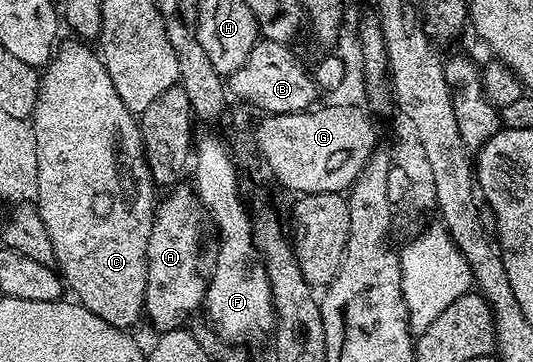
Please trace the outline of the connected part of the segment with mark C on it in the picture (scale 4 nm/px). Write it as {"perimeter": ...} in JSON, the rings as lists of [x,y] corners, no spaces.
{"perimeter":[[[62,41],[56,47],[53,57],[49,59],[49,65],[44,67],[43,73],[40,75],[41,87],[37,93],[37,103],[31,119],[35,152],[38,156],[38,194],[35,205],[43,224],[47,224],[47,236],[51,236],[51,248],[56,269],[59,271],[64,285],[68,289],[69,286],[73,289],[72,297],[91,312],[95,312],[95,316],[99,316],[99,320],[107,320],[107,324],[128,331],[133,328],[129,326],[135,325],[140,318],[143,318],[145,289],[147,288],[147,240],[151,240],[155,199],[158,197],[159,190],[151,176],[151,168],[145,159],[138,119],[133,111],[127,108],[127,104],[123,104],[123,100],[119,100],[119,92],[115,92],[115,84],[111,84],[111,76],[107,72],[100,53],[94,47],[92,50],[89,47],[92,45],[86,44],[84,41],[72,41]]]}

